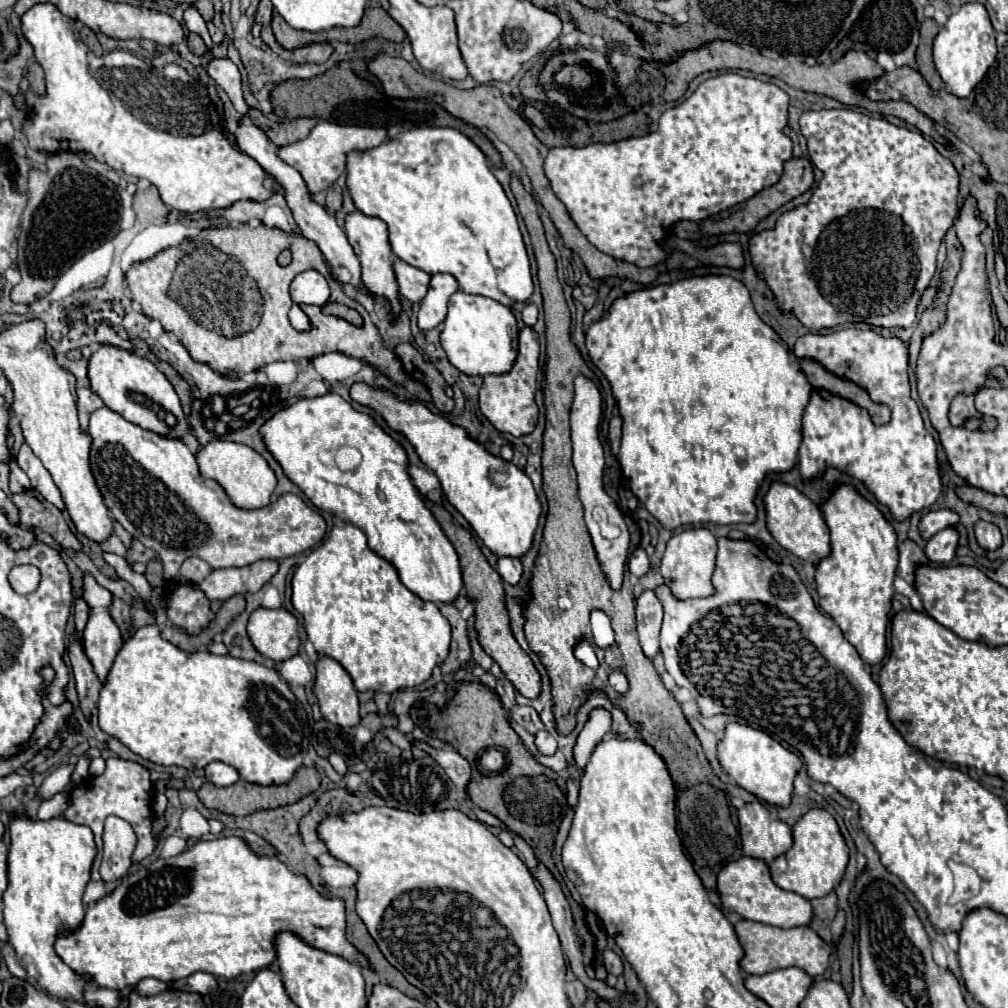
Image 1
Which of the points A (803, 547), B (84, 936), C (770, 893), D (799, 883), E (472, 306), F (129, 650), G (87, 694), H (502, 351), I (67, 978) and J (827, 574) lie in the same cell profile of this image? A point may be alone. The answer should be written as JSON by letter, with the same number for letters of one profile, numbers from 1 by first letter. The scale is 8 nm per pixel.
{"A":1,"B":2,"C":3,"D":4,"E":5,"F":6,"G":7,"H":5,"I":8,"J":9}

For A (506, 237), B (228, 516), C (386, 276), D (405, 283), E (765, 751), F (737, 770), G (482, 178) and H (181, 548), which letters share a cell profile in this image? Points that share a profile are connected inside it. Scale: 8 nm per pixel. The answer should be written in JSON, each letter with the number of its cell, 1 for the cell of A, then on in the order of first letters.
{"A":1,"B":2,"C":3,"D":4,"E":5,"F":5,"G":1,"H":2}

